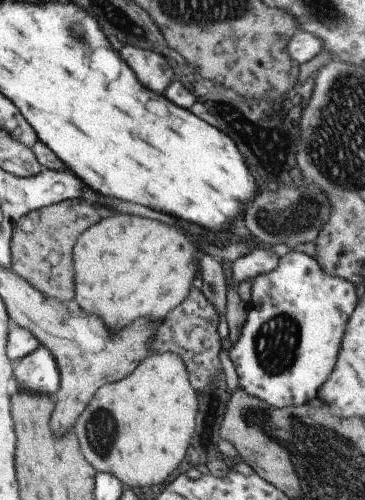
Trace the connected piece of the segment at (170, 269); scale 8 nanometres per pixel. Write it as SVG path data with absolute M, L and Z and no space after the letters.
M110 216L101 219L99 222L91 225L79 238L73 251L74 271L75 271L75 298L77 304L87 312L87 314L99 316L104 320L107 328L113 332L113 330L119 330L127 324L131 324L134 320L141 317L147 317L152 321L159 322L167 316L168 312L171 312L173 308L178 307L190 293L191 287L197 285L195 282L195 274L197 270L200 270L200 264L198 261L201 254L200 246L197 244L196 239L193 236L187 236L181 228L177 226L169 226L169 224L163 224L163 222L157 222L157 220L151 220L151 218L141 218L141 216Z

